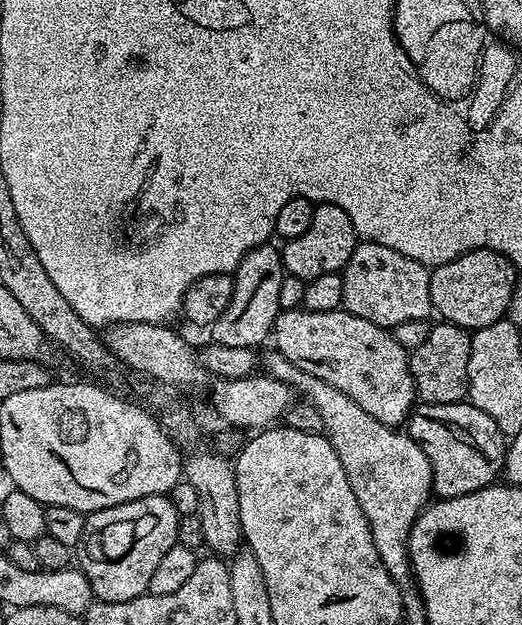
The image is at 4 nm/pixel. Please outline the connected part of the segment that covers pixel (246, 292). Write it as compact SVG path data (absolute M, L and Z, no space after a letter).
M260 244L240 260L232 276L230 306L222 310L218 322L210 325L211 343L256 350L267 336L269 339L273 335L276 317L282 311L278 302L278 290L282 290L282 278L286 275L281 249L275 248L274 244Z

